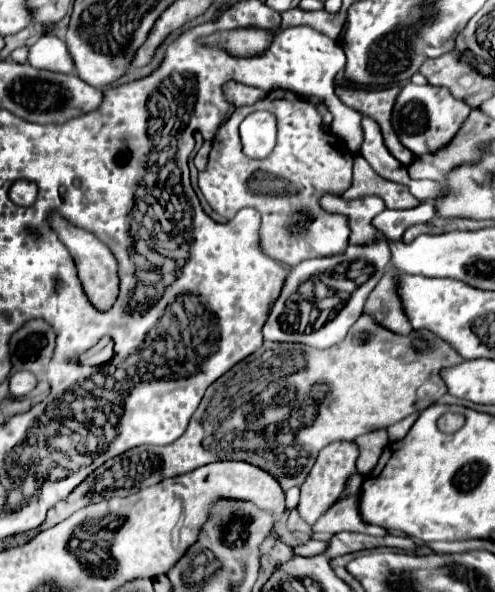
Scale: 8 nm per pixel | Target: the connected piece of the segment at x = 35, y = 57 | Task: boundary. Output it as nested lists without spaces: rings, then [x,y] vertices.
[[[50,24],[46,26],[44,35],[37,43],[29,48],[28,62],[35,68],[50,72],[74,72],[74,62],[68,52],[68,46],[64,40],[52,34]]]

